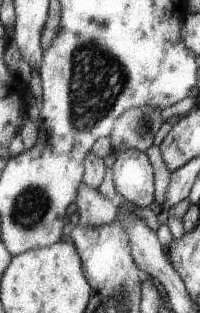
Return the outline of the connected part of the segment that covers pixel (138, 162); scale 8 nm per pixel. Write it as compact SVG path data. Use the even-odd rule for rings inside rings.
M128 149L113 164L113 183L118 199L138 207L156 207L154 200L154 168L145 152Z

